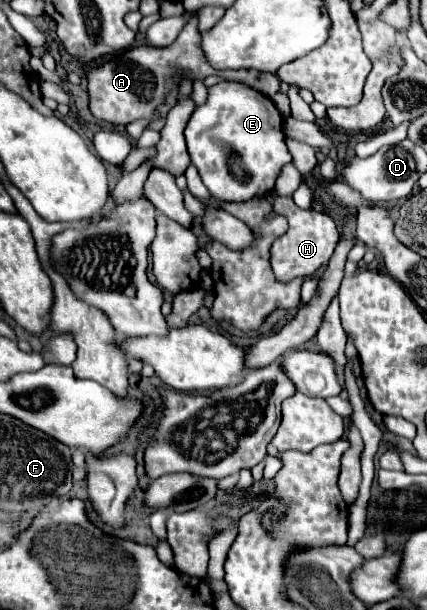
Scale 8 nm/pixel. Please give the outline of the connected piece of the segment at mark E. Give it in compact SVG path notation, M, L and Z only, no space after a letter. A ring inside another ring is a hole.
M236 81L210 87L208 101L196 107L186 125L186 143L190 159L214 199L240 203L274 189L282 165L292 161L284 143L282 125L284 117L272 99L260 91Z

